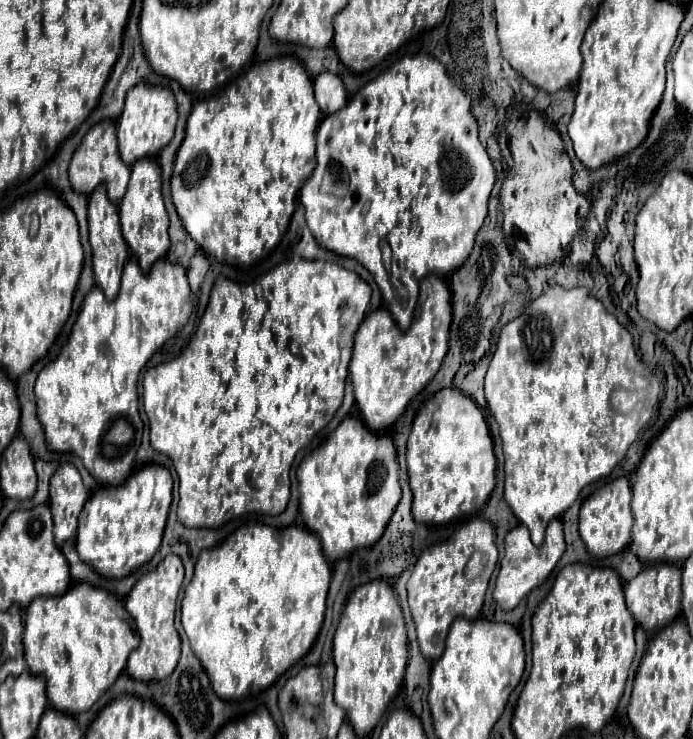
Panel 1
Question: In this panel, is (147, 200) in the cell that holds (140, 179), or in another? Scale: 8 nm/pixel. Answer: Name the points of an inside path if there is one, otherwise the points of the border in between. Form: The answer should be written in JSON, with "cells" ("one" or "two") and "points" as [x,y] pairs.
{"cells":"one","points":[[135,192]]}

